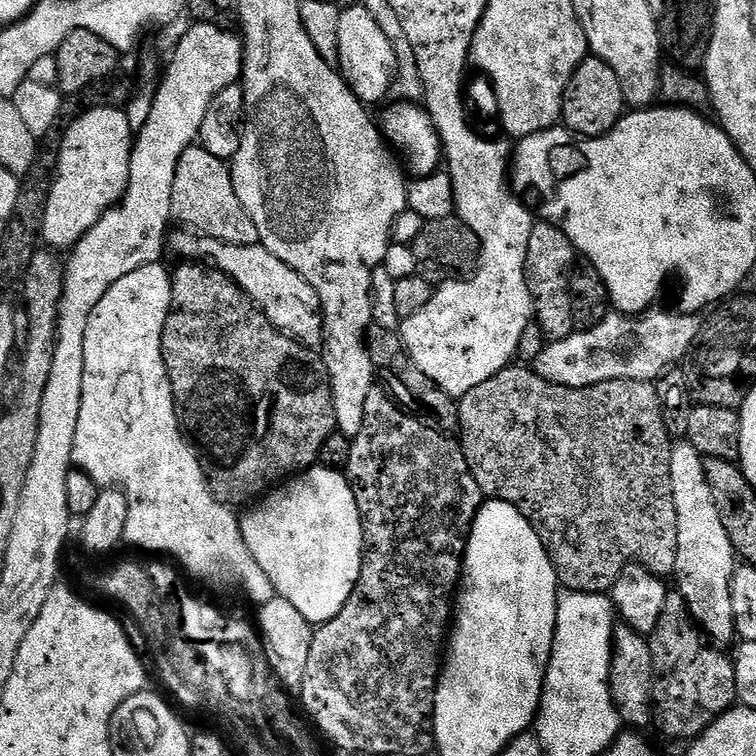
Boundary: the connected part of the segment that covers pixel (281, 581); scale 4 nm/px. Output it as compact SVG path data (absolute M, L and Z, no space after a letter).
M313 466L259 497L248 510L245 516L239 517L242 538L250 554L254 554L254 562L258 562L258 566L266 572L266 578L270 578L276 594L291 602L294 610L298 610L298 614L314 626L330 622L330 618L346 606L360 577L364 557L362 518L347 475L334 468Z

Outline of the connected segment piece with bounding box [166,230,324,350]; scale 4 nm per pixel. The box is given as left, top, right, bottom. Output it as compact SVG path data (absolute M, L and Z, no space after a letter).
M191 230L176 231L173 231L166 240L171 255L173 252L174 255L181 256L179 258L181 261L199 262L222 270L222 274L229 276L255 302L256 307L279 332L285 332L299 344L304 344L313 350L323 345L324 313L320 311L318 294L314 286L310 286L310 282L306 282L302 274L286 266L282 258L270 254L270 250L266 250L261 243L234 246L209 236L199 235Z

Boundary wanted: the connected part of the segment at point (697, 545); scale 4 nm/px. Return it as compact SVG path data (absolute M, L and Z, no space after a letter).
M687 442L673 443L670 454L670 486L678 510L678 562L674 573L675 591L682 594L688 612L692 615L692 621L704 633L705 637L713 645L728 646L724 644L737 639L734 602L732 601L732 577L736 575L738 557L730 542L730 534L726 534L726 526L722 526L722 518L718 518L718 506L714 506L710 485L706 483L704 457L698 450L694 450L692 444Z

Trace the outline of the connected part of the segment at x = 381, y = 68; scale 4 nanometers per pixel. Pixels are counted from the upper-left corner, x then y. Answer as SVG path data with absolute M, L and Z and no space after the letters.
M356 2L353 8L344 8L340 14L338 22L338 58L340 59L338 71L344 77L344 81L352 87L352 93L366 106L373 106L379 102L383 96L387 97L392 91L392 78L396 75L396 55L394 46L390 46L390 38L382 34L382 29L378 22L374 22L374 17L370 10L364 8L363 3Z

